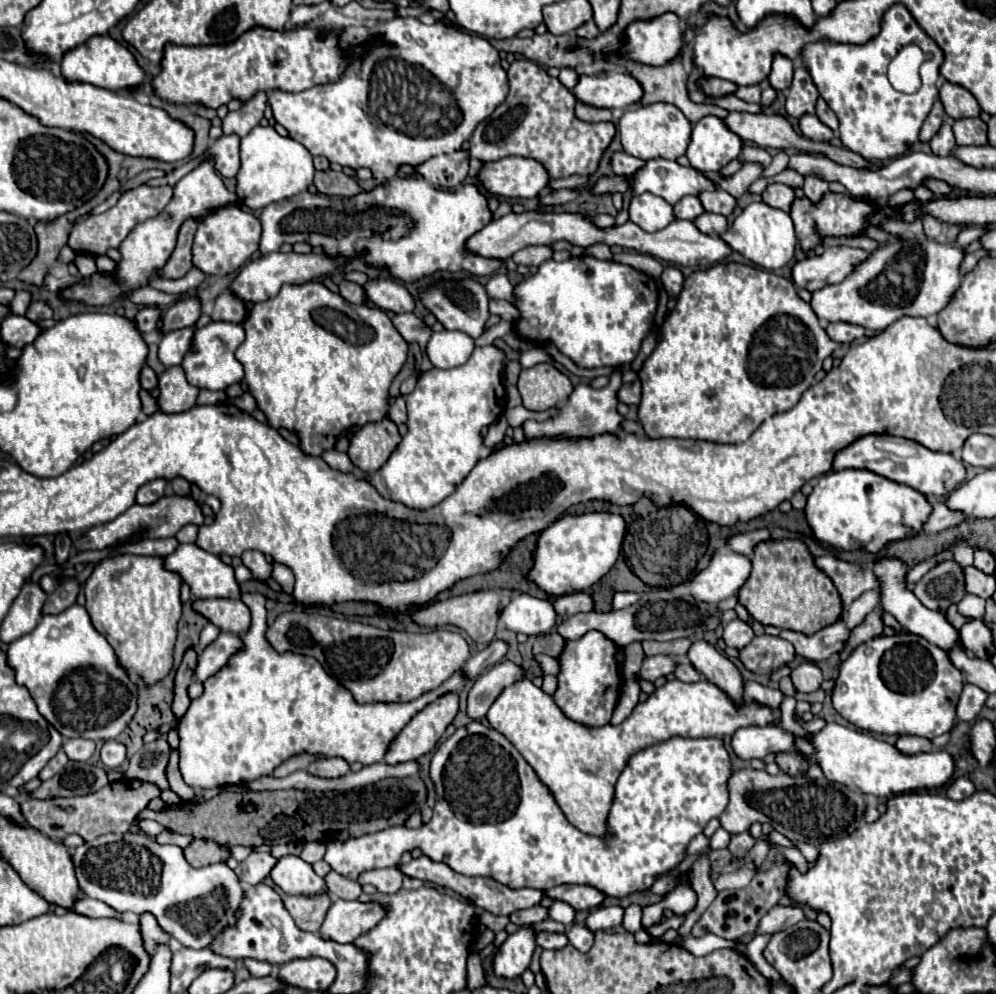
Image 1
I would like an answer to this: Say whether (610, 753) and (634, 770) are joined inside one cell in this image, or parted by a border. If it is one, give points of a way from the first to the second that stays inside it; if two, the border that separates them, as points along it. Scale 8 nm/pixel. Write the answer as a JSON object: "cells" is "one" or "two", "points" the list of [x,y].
{"cells":"two","points":[[615,791],[619,774],[625,769],[625,764],[627,764],[629,758],[648,746]]}

